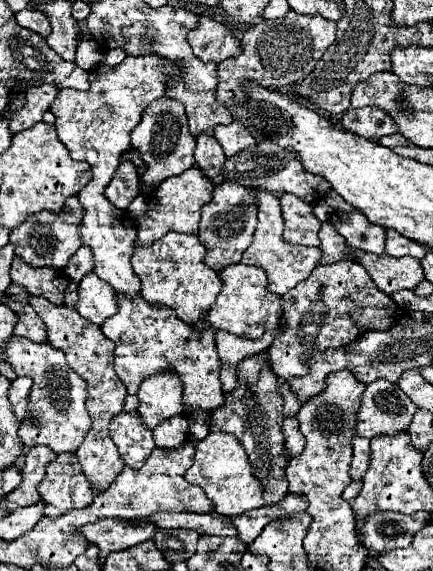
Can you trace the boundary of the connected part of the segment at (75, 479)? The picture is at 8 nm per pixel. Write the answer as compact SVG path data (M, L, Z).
M59 453L47 465L45 479L39 485L39 495L45 501L47 517L59 517L69 509L83 509L91 505L93 491L75 453Z

